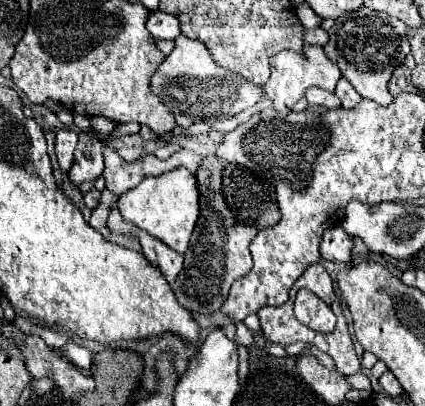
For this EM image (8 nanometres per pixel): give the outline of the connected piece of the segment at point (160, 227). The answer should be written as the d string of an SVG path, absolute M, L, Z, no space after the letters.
M176 168L160 176L148 176L136 188L130 188L126 190L126 194L118 196L116 204L126 222L162 240L178 254L186 252L198 218L198 190L192 172L188 172L186 168Z

